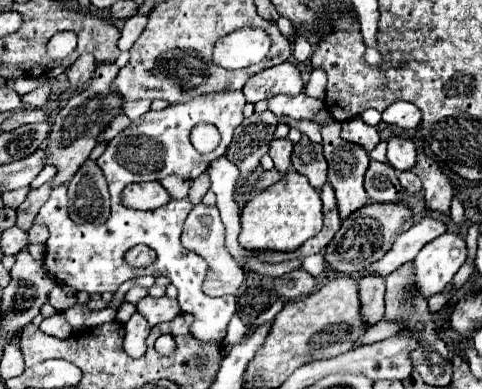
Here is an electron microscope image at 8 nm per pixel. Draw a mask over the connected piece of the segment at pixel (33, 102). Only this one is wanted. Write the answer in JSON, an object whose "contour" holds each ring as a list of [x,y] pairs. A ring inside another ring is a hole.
{"contour":[[[44,78],[36,90],[22,96],[22,102],[26,108],[42,108],[46,104],[48,96],[50,96],[50,84],[48,84],[48,78]]]}

